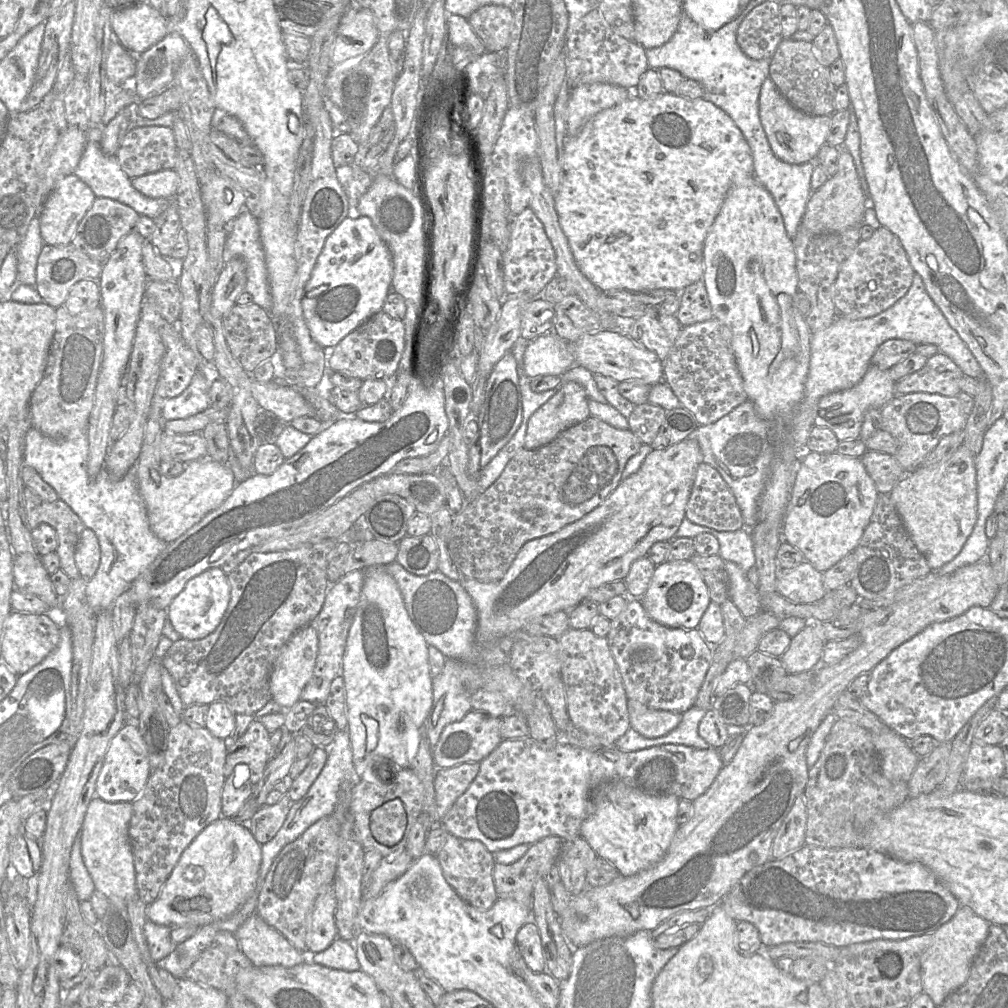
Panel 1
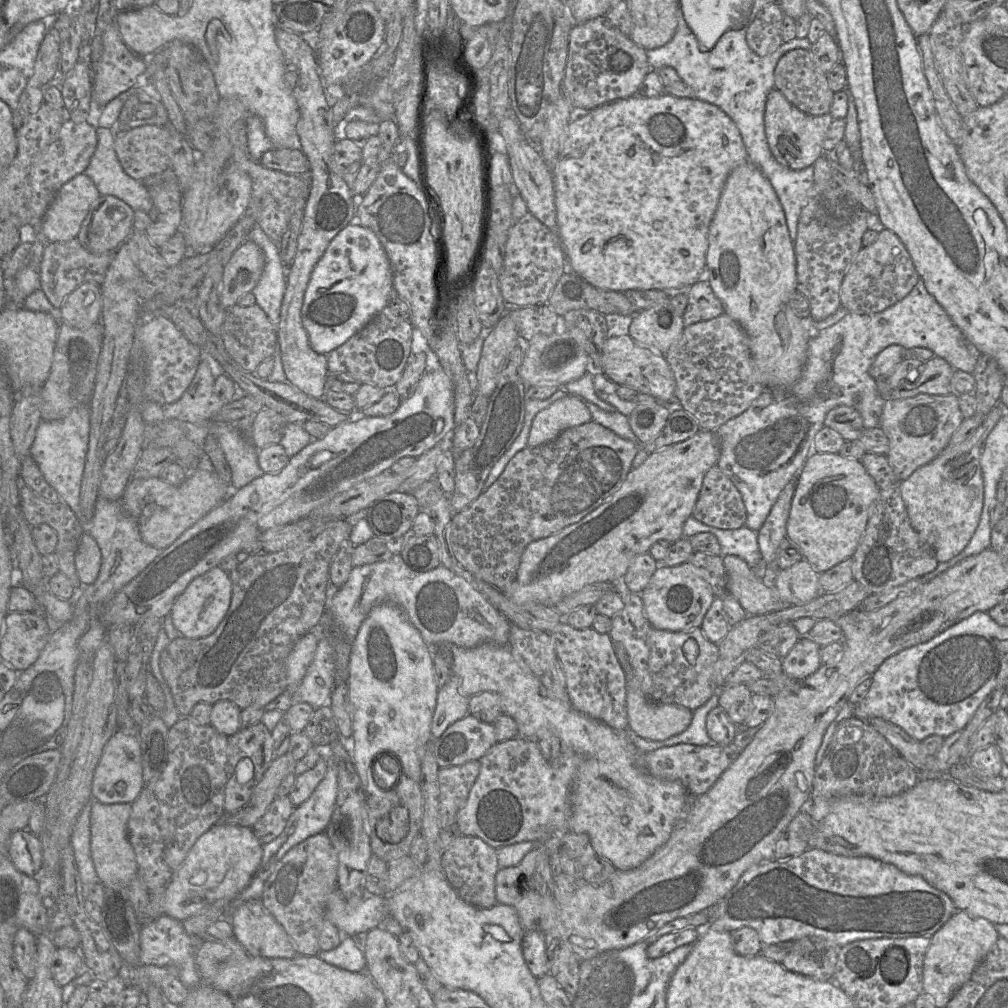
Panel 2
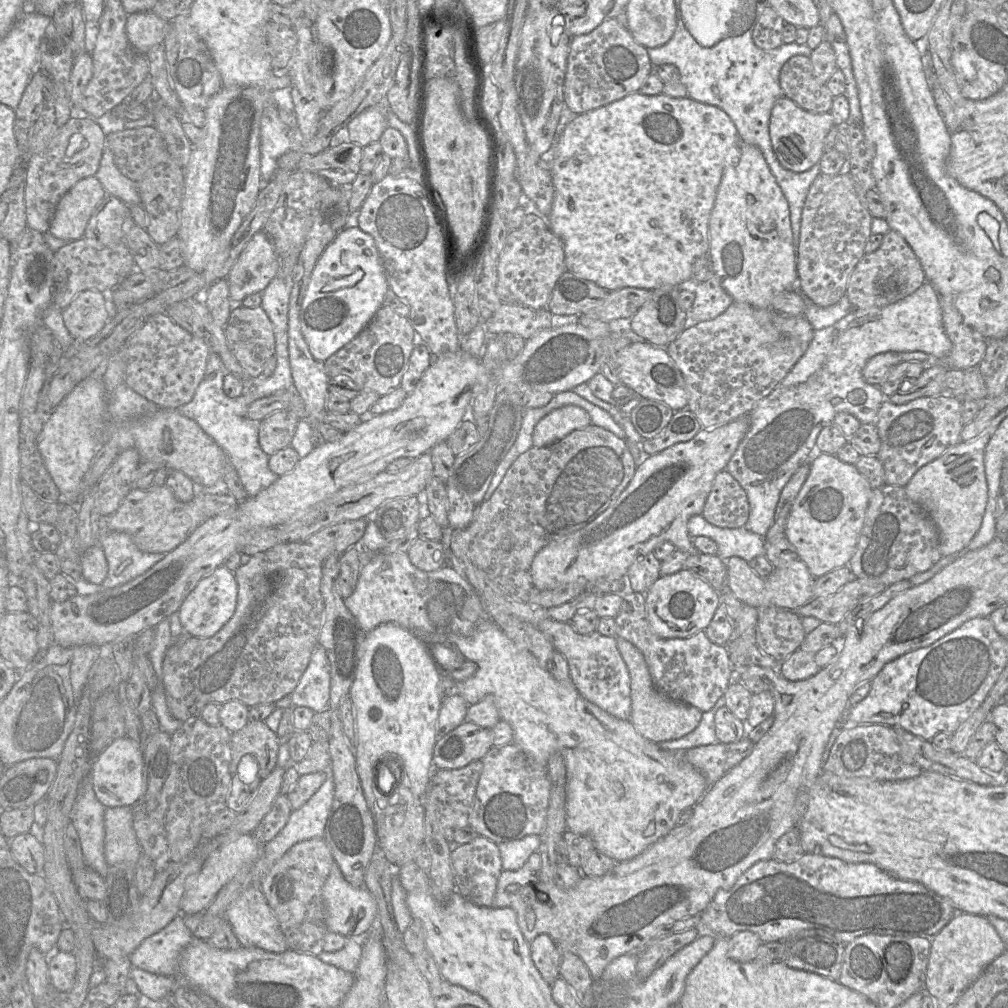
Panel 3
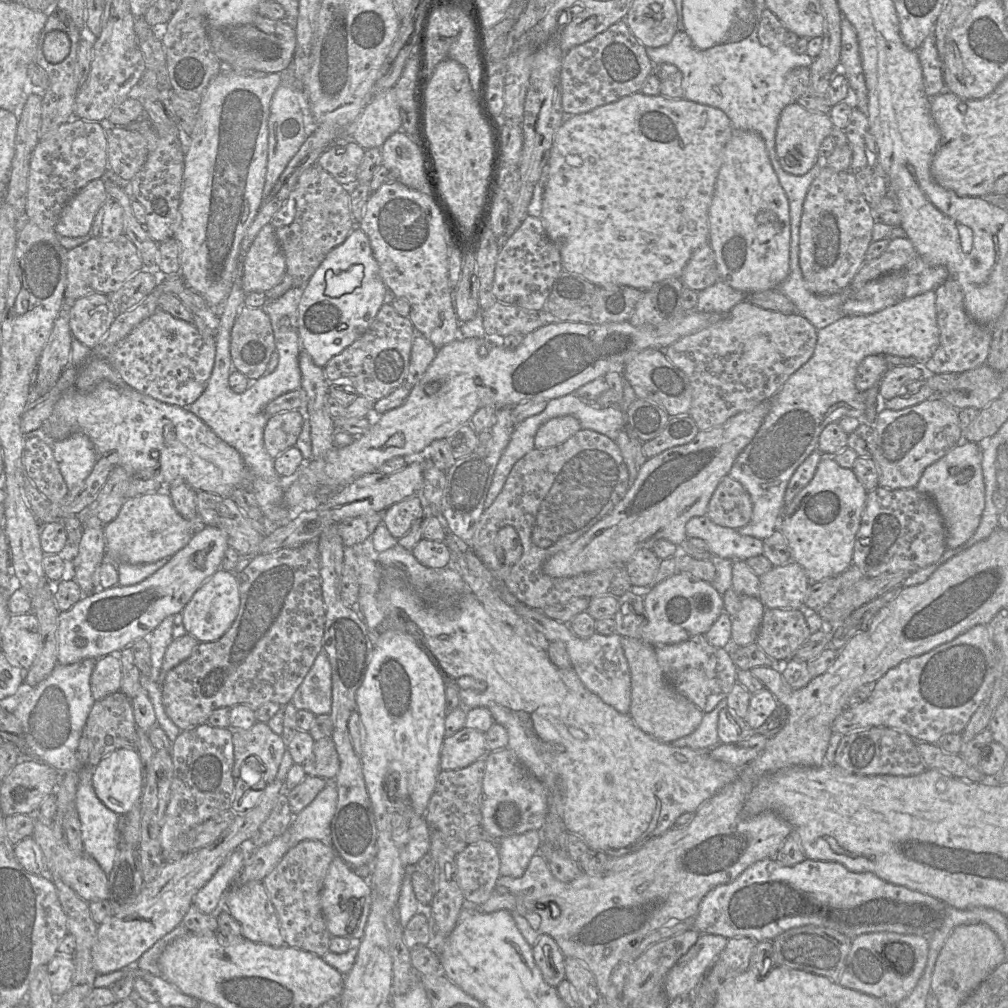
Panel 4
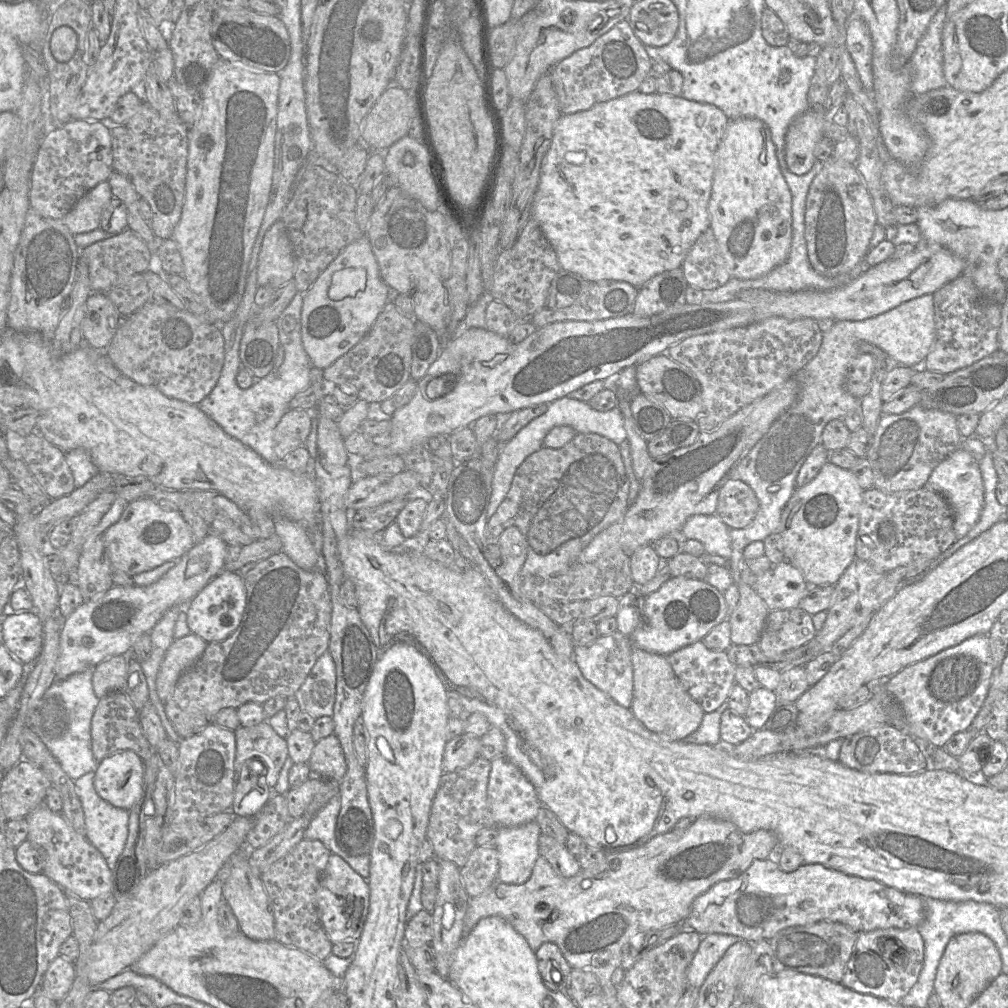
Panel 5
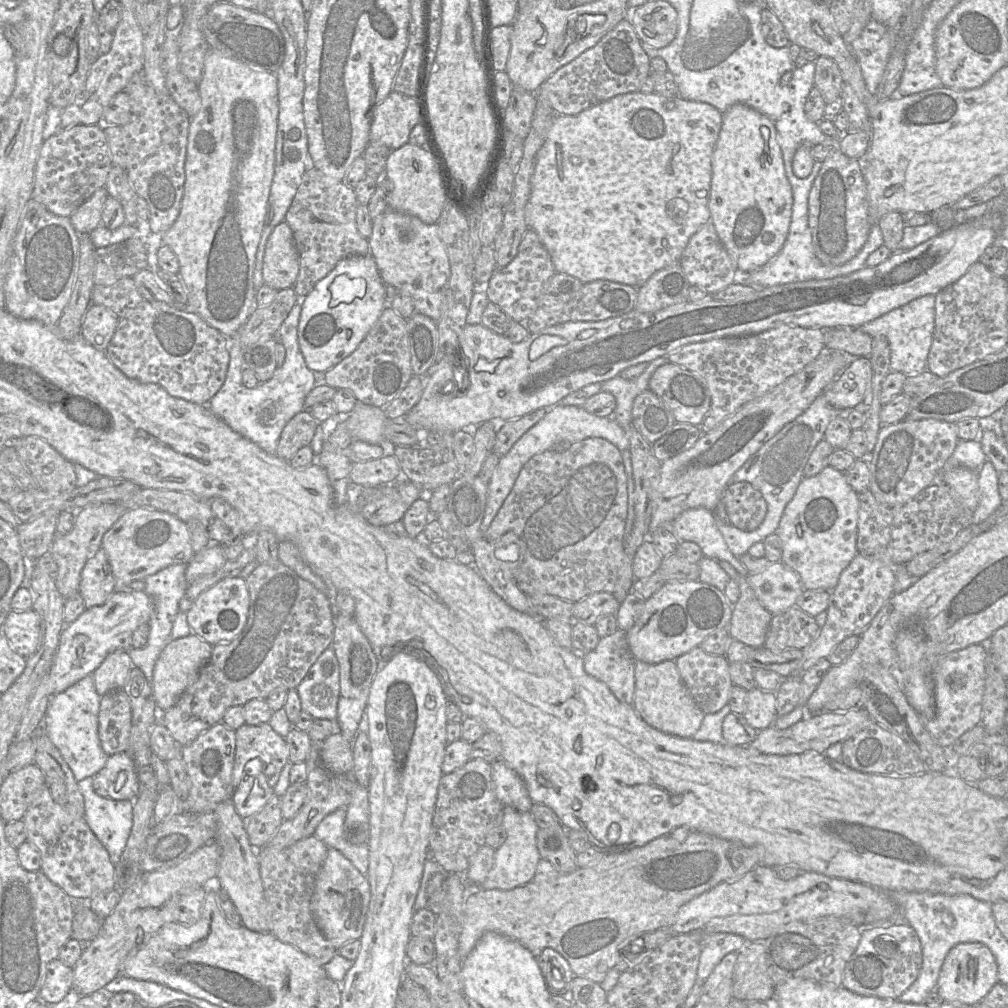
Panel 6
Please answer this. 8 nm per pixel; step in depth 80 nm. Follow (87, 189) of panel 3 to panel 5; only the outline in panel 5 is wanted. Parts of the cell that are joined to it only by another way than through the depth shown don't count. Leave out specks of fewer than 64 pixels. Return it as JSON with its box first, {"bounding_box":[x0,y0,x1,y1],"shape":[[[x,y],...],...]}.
{"bounding_box":[64,182,112,235],"shape":[[[100,182],[64,216],[64,224],[73,235],[91,232],[99,228],[103,210],[112,197],[109,183]]]}

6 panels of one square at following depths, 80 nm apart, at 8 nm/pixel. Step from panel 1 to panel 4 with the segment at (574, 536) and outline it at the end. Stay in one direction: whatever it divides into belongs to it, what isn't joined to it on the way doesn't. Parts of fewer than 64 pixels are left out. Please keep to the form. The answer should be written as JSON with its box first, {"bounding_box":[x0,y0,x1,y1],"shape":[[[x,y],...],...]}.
{"bounding_box":[542,400,770,578],"shape":[[[765,400],[720,426],[699,430],[691,442],[647,459],[613,510],[567,549],[547,559],[542,566],[543,572],[553,578],[563,578],[607,569],[618,563],[627,563],[640,549],[652,549],[660,539],[677,545],[680,553],[698,560],[713,561],[714,555],[710,551],[700,551],[691,546],[686,524],[694,517],[706,516],[714,491],[729,474],[738,455],[757,434],[770,407],[770,400]]]}

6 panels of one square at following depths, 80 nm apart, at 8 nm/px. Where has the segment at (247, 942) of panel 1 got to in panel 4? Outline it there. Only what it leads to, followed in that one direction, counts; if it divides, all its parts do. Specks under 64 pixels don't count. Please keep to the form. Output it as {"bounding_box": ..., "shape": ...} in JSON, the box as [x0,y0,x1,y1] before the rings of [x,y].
{"bounding_box":[223,882,285,947],"shape":[[[263,882],[231,886],[224,896],[223,907],[239,923],[244,939],[273,947],[285,945],[279,919]]]}

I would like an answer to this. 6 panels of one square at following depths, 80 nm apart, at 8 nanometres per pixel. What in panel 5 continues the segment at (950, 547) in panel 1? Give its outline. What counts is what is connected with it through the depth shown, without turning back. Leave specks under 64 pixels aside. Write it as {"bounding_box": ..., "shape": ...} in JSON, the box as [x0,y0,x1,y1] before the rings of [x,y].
{"bounding_box":[926,447,984,539],"shape":[[[959,447],[933,470],[926,484],[948,501],[954,515],[956,539],[964,537],[973,528],[984,507],[984,485],[979,463],[971,453]]]}

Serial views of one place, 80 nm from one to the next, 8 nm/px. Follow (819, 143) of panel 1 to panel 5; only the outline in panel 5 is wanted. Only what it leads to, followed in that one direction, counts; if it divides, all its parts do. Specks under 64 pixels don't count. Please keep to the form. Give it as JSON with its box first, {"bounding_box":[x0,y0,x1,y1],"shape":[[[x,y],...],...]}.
{"bounding_box":[785,109,830,175],"shape":[[[809,109],[791,123],[785,136],[785,161],[790,172],[803,175],[812,168],[816,161],[815,147],[824,136],[823,127],[827,118],[830,117],[824,111]]]}

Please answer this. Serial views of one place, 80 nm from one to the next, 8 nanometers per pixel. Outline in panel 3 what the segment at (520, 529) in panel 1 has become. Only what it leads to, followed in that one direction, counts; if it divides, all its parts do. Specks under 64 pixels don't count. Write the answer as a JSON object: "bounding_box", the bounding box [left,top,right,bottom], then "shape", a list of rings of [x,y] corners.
{"bounding_box":[450,424,636,609],"shape":[[[593,424],[574,430],[551,445],[533,446],[512,463],[493,495],[475,509],[471,523],[466,528],[452,530],[450,548],[460,561],[470,562],[483,570],[505,593],[533,606],[550,609],[571,601],[584,591],[598,596],[625,593],[628,590],[626,577],[574,582],[556,589],[538,590],[532,583],[530,571],[533,559],[541,549],[585,527],[603,513],[627,487],[636,467],[625,440]]]}

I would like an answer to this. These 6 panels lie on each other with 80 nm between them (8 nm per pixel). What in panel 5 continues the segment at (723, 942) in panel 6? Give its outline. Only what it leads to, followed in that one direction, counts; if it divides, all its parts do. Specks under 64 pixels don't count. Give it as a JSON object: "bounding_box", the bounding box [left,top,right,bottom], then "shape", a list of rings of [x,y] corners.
{"bounding_box":[687,934,741,989],"shape":[[[728,934],[703,935],[699,947],[687,968],[688,988],[699,989],[728,948],[738,940],[741,939]]]}

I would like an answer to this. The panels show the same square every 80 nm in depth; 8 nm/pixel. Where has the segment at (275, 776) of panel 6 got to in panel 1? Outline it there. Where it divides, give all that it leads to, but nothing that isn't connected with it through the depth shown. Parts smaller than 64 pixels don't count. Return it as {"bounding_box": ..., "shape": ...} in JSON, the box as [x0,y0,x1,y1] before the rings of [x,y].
{"bounding_box":[224,719,270,785],"shape":[[[257,719],[253,720],[247,731],[233,745],[229,745],[224,766],[224,776],[230,776],[239,763],[245,763],[250,768],[249,781],[255,785],[263,776],[264,770],[270,761],[270,734],[264,725]]]}

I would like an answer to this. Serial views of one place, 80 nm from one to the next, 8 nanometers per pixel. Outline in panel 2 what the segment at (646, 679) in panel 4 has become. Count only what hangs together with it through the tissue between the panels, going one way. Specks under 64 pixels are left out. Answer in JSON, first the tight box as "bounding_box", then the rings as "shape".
{"bounding_box":[614,644,693,741],"shape":[[[614,644],[614,650],[626,676],[626,707],[630,732],[647,740],[662,741],[685,731],[692,721],[693,711],[683,706],[656,703],[649,700],[639,688],[639,682],[624,648]]]}

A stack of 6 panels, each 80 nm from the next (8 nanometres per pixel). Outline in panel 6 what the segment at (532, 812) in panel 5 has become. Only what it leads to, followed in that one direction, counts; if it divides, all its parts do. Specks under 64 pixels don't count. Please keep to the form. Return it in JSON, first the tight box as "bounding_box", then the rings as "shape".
{"bounding_box":[491,759,533,812],"shape":[[[502,759],[494,761],[491,765],[491,780],[497,799],[503,806],[529,812],[533,801],[523,779]]]}

